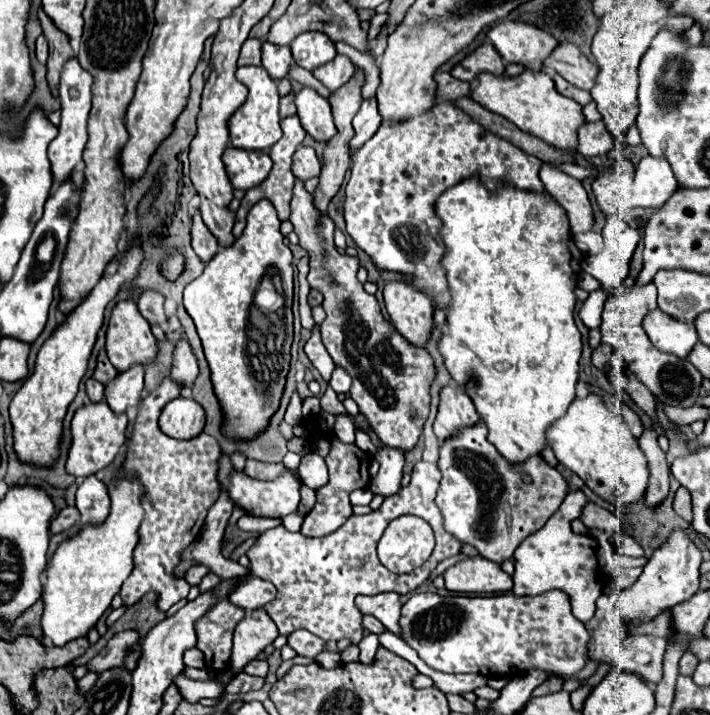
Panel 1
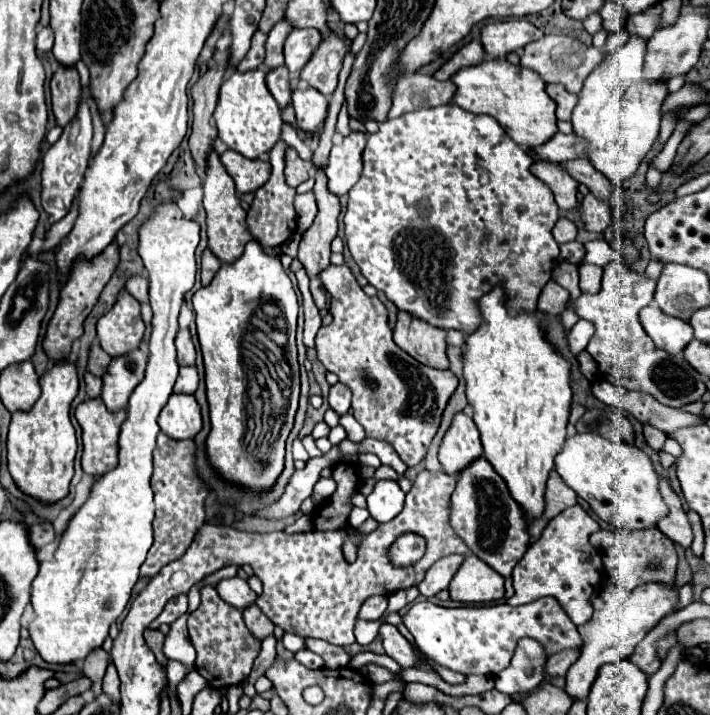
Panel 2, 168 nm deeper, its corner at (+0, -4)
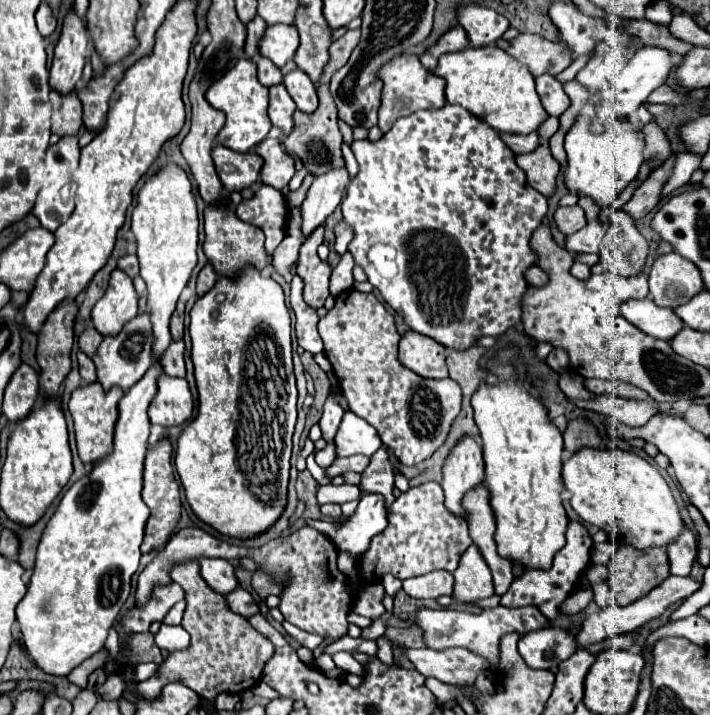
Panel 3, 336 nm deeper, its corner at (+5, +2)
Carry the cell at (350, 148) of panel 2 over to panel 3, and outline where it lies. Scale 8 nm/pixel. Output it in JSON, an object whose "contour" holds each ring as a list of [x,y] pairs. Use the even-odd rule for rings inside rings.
{"contour":[[[332,166],[326,174],[314,178],[306,200],[302,202],[302,232],[308,236],[318,224],[322,224],[340,204],[344,196],[344,186],[350,174],[344,166]]]}

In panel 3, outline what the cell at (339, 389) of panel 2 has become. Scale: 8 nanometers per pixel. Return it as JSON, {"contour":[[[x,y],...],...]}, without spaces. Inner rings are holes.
{"contour":[[[330,392],[328,398],[326,398],[326,404],[324,404],[324,412],[322,412],[322,418],[320,418],[320,428],[322,428],[322,436],[326,442],[332,442],[334,440],[334,434],[340,426],[340,420],[344,416],[344,408],[340,406],[338,402],[338,392]]]}

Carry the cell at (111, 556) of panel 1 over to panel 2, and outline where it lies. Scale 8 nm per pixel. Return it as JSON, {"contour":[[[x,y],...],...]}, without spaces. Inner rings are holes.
{"contour":[[[163,202],[157,210],[141,224],[139,228],[139,256],[143,260],[144,267],[149,272],[149,302],[153,308],[153,332],[151,332],[151,354],[149,364],[143,382],[133,390],[127,406],[127,418],[121,424],[119,432],[119,466],[115,470],[105,472],[99,476],[91,488],[91,494],[87,502],[75,512],[75,516],[69,520],[59,548],[53,554],[51,562],[43,562],[39,566],[39,574],[33,580],[31,586],[31,606],[35,612],[35,618],[29,622],[29,636],[39,652],[39,656],[49,664],[73,664],[77,660],[85,660],[89,652],[103,646],[103,640],[109,636],[109,628],[121,612],[125,610],[133,586],[139,580],[139,568],[145,562],[145,556],[153,544],[153,490],[149,486],[149,478],[153,472],[153,450],[155,440],[159,434],[157,416],[167,404],[173,384],[177,378],[177,352],[175,352],[175,336],[177,336],[177,316],[179,308],[183,304],[185,294],[195,284],[195,248],[199,244],[199,224],[191,218],[185,218],[183,212],[175,202]]]}

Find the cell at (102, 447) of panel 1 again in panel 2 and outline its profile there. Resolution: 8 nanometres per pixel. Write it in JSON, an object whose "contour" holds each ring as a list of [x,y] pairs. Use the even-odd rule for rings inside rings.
{"contour":[[[89,398],[75,408],[75,418],[83,430],[83,460],[81,460],[83,472],[87,472],[91,476],[101,476],[103,472],[113,470],[117,466],[119,428],[123,424],[123,420],[127,418],[127,412],[125,410],[109,412],[101,398]]]}

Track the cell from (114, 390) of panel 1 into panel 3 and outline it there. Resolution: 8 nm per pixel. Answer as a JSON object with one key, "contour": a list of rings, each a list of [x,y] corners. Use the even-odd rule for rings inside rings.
{"contour":[[[144,312],[136,316],[132,322],[128,322],[128,326],[124,326],[124,330],[118,336],[104,338],[96,352],[94,364],[98,372],[98,382],[102,384],[104,390],[110,390],[112,386],[120,386],[124,392],[130,390],[152,364],[152,330],[148,322],[148,314]]]}

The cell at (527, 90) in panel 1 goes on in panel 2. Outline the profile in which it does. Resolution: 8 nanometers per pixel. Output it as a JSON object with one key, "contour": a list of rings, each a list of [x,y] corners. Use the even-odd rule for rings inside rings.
{"contour":[[[487,60],[487,62],[481,62],[481,64],[469,66],[469,68],[461,68],[457,74],[453,74],[451,82],[457,86],[455,98],[453,98],[453,102],[457,106],[461,106],[463,110],[473,112],[473,114],[489,114],[489,116],[493,116],[505,128],[509,138],[513,138],[521,146],[535,148],[535,146],[543,144],[545,140],[549,140],[557,132],[555,102],[545,94],[545,82],[533,70],[509,64],[507,60]]]}

